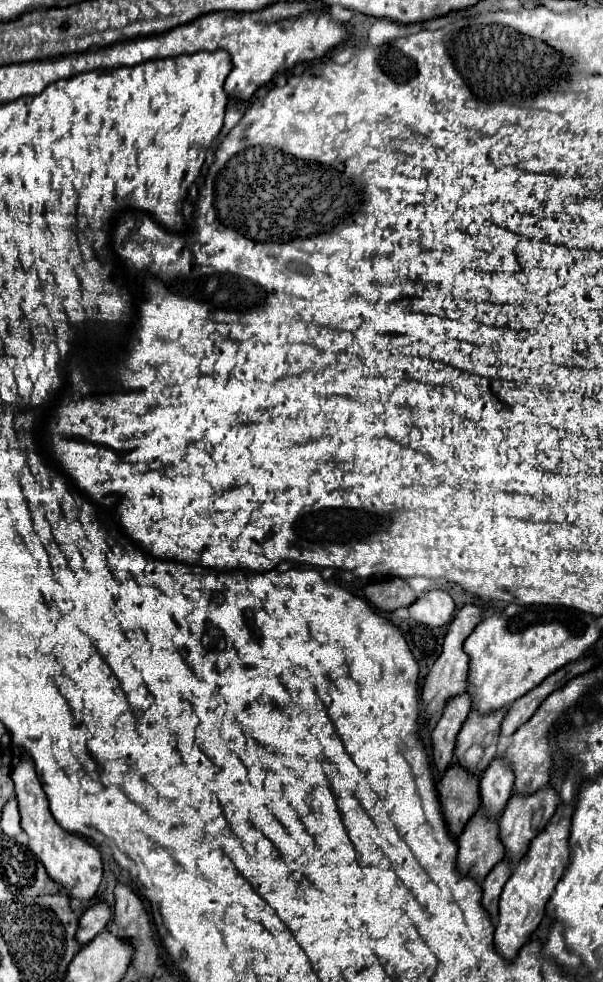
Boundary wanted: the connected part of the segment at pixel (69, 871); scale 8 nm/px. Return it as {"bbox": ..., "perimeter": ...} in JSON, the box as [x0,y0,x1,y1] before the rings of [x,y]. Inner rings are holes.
{"bbox":[12,756,104,898],"perimeter":[[[28,756],[20,758],[18,766],[14,766],[12,780],[16,786],[16,800],[18,800],[18,808],[20,808],[20,816],[22,816],[22,828],[28,834],[30,850],[46,866],[50,878],[60,882],[72,898],[92,898],[96,894],[96,890],[102,882],[102,874],[104,874],[100,850],[96,846],[92,846],[84,836],[66,832],[66,830],[62,830],[62,826],[58,826],[58,822],[54,822],[54,816],[48,810],[48,798],[42,790],[42,784],[38,782],[32,758],[28,758]]]}

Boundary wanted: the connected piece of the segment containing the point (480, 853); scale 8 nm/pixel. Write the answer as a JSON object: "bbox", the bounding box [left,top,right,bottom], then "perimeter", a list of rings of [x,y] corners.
{"bbox":[458,810,506,882],"perimeter":[[[478,810],[470,818],[464,832],[458,836],[458,846],[458,870],[480,878],[480,882],[506,854],[498,836],[496,818],[490,818],[484,810]]]}

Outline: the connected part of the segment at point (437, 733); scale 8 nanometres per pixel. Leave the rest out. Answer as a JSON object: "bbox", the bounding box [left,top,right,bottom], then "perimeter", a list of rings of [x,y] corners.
{"bbox":[432,692,470,770],"perimeter":[[[464,692],[446,702],[444,714],[440,716],[434,732],[432,732],[432,756],[438,770],[446,770],[454,760],[456,736],[470,712],[470,694]]]}

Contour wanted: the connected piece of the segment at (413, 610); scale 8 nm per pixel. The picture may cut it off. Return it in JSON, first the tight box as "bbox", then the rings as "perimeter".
{"bbox":[408,590,456,628],"perimeter":[[[432,590],[432,592],[424,592],[408,610],[416,622],[436,628],[452,622],[456,604],[448,592]]]}

